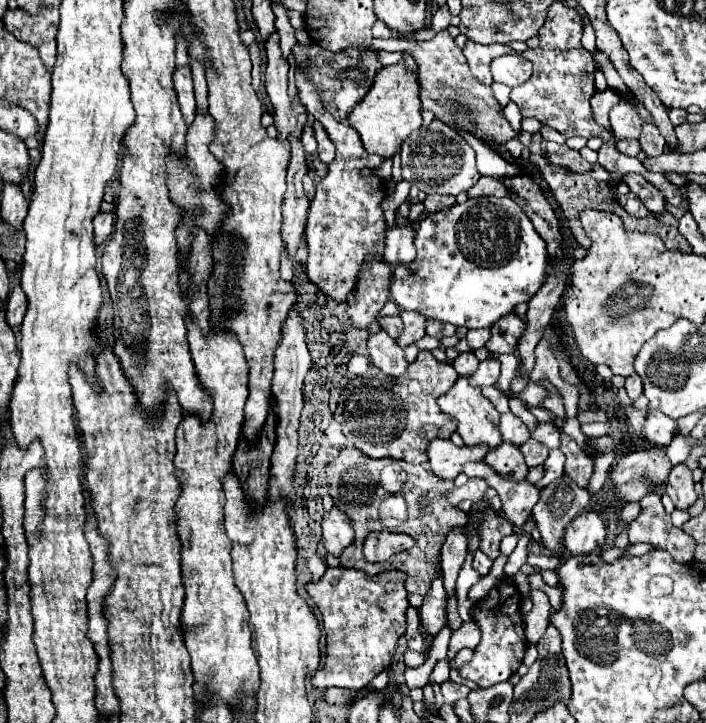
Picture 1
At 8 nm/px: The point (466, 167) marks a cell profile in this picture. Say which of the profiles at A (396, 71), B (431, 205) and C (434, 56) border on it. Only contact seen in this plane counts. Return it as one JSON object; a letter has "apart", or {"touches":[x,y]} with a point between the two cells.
{"A":{"touches":[406,138]},"B":{"touches":[442,194]},"C":{"touches":[447,123]}}

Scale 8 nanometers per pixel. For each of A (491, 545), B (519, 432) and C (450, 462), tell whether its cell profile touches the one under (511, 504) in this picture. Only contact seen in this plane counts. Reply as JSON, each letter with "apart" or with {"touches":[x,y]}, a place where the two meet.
{"A":{"touches":[509,521]},"B":"apart","C":{"touches":[471,461]}}

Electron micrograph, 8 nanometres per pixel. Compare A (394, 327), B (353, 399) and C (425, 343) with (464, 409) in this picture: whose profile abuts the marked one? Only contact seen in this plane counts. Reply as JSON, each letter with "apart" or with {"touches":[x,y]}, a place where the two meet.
{"A":"apart","B":{"touches":[444,411]},"C":"apart"}

